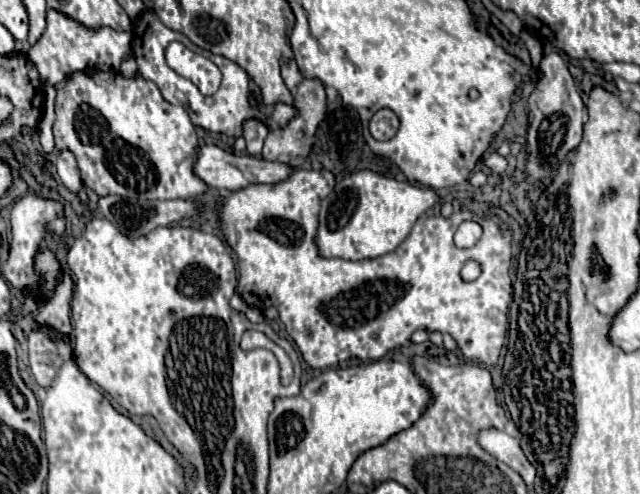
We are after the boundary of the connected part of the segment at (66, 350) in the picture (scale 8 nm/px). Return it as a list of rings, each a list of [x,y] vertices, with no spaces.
[[[36,327],[28,335],[30,351],[30,371],[38,385],[48,387],[60,369],[60,365],[72,359],[72,347],[68,339],[54,335],[46,327]]]

